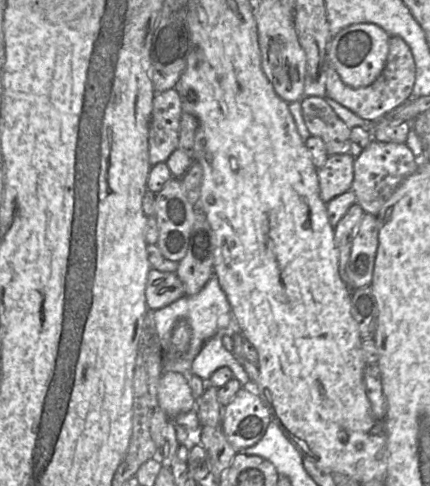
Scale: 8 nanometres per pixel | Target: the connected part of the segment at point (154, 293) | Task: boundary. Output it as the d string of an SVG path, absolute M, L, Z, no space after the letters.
M149 270L145 289L145 299L150 310L158 310L185 296L182 282L176 273Z

